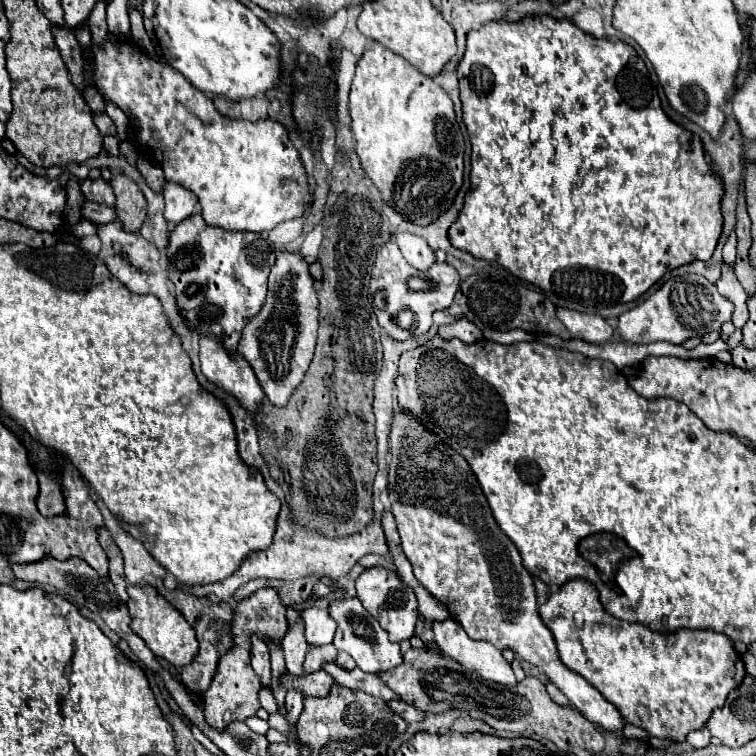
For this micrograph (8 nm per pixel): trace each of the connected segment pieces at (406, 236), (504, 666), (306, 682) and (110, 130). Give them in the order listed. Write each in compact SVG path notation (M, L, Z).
M396 232L394 240L402 252L402 256L418 270L430 268L434 262L434 250L428 246L428 242L416 234L410 232Z
M452 618L432 622L432 632L438 648L446 652L452 660L460 662L464 668L476 670L484 680L492 680L506 686L516 684L516 676L510 664L504 660L502 652L490 642L470 640L466 632L462 632L462 626Z
M320 670L320 672L314 672L310 676L300 676L300 678L286 674L286 676L282 676L282 684L288 690L294 688L294 690L304 692L306 696L320 696L322 698L322 696L328 696L330 694L330 688L334 684L334 678L328 672Z
M100 112L100 114L94 114L94 124L98 126L98 130L106 136L106 134L116 134L116 126L112 122L112 118L106 114L106 112Z

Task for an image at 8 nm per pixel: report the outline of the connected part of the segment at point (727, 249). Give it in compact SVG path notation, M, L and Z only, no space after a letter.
M732 234L724 244L724 264L732 266L736 260L736 236Z

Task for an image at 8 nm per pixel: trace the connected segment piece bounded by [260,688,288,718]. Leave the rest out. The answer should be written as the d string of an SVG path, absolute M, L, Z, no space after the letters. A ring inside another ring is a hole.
M262 688L262 692L260 692L260 704L262 704L262 708L264 708L268 714L278 712L278 714L282 714L284 718L288 718L286 706L280 706L280 704L276 702L276 698L274 698L274 694L272 694L270 688Z

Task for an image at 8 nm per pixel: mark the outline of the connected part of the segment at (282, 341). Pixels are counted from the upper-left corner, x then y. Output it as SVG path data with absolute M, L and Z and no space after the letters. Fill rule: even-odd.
M280 252L270 270L266 302L262 310L246 322L238 344L238 350L250 362L264 394L276 406L286 404L294 388L302 382L302 376L314 356L316 330L318 298L314 280L308 274L308 264L300 252Z

